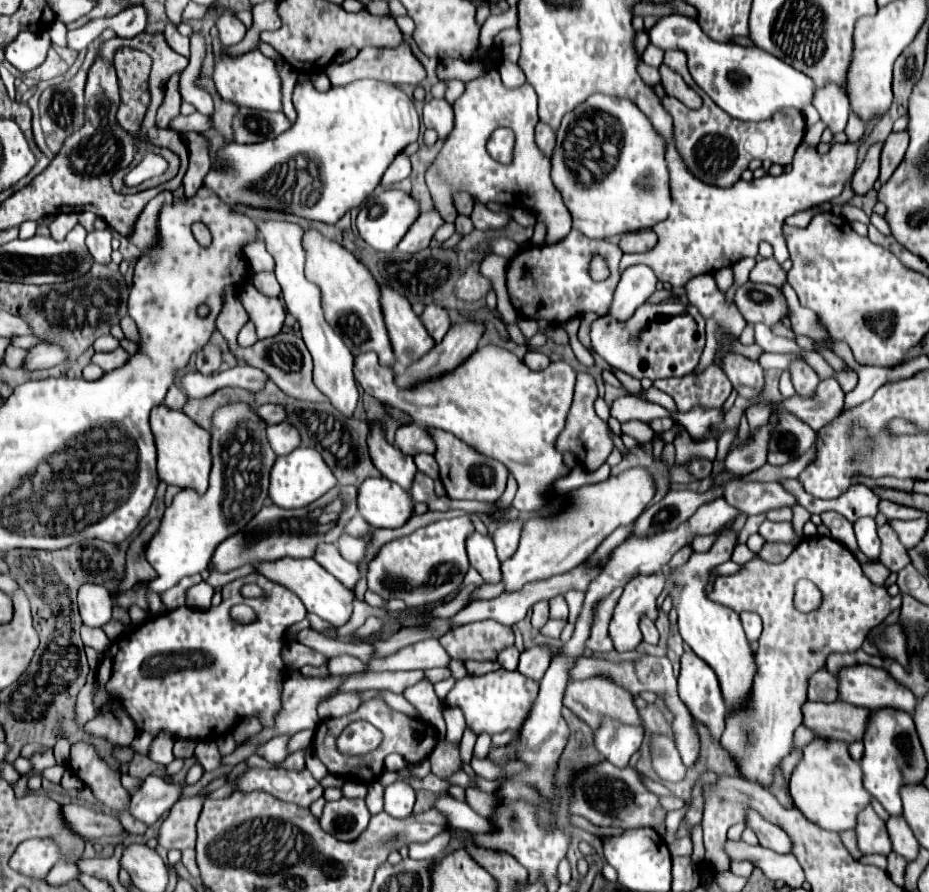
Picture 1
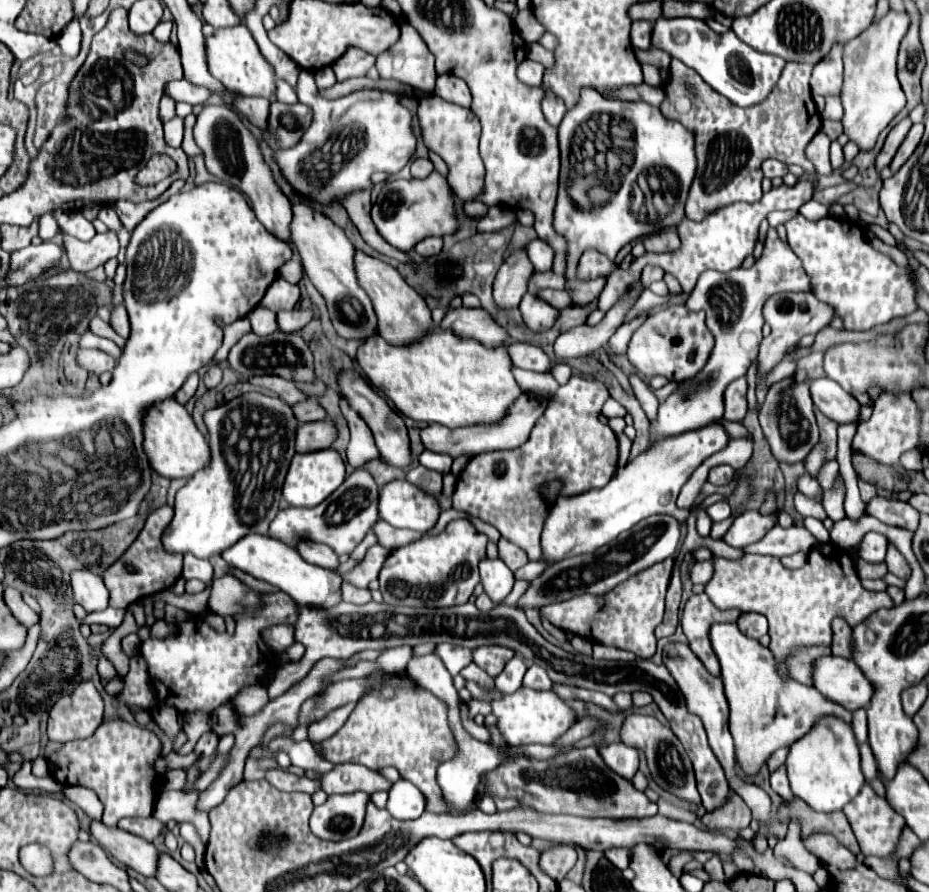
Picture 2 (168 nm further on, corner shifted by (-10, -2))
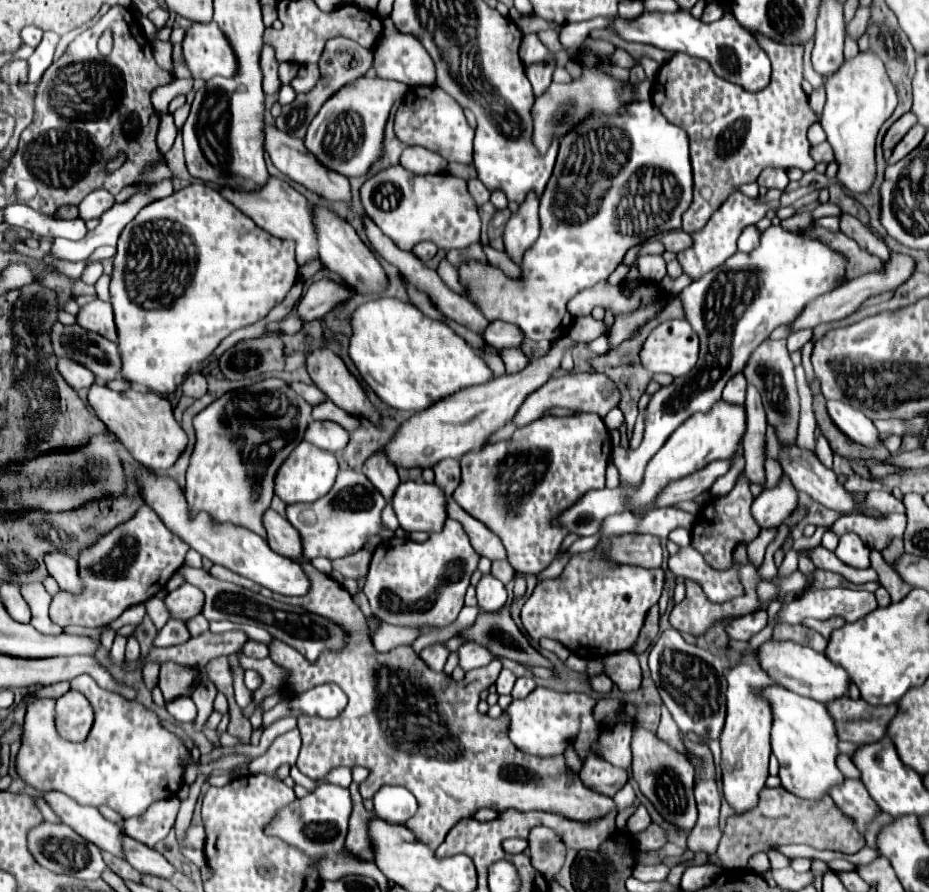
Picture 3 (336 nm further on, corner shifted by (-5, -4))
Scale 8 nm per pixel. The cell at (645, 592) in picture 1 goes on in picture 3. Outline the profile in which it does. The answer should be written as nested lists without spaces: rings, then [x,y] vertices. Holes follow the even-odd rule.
[[[594,547],[586,553],[570,555],[564,571],[556,579],[544,579],[536,585],[530,599],[524,603],[520,619],[526,633],[540,641],[542,637],[560,641],[566,649],[582,659],[600,659],[610,653],[628,651],[636,645],[638,633],[644,625],[646,611],[658,603],[664,587],[664,571],[658,569],[642,569],[634,565],[620,565],[606,557],[602,547]]]

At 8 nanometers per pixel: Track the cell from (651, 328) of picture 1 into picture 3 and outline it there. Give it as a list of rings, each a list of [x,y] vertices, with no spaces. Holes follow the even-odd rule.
[[[686,319],[666,321],[658,325],[646,339],[640,359],[652,373],[686,375],[696,365],[698,337]]]

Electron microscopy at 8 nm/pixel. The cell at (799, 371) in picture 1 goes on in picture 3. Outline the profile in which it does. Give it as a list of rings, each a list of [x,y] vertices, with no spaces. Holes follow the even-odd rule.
[[[828,401],[828,413],[832,421],[838,425],[842,433],[846,433],[852,441],[866,445],[866,447],[876,447],[880,441],[880,433],[874,427],[874,423],[862,415],[862,411],[850,407],[848,403],[842,401]]]

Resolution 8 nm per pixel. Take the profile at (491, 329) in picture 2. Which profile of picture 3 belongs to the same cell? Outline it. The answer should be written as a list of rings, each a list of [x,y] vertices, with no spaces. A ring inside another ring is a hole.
[[[492,321],[486,331],[484,331],[484,341],[498,349],[508,349],[508,347],[522,347],[524,333],[518,325],[504,323],[504,321]]]

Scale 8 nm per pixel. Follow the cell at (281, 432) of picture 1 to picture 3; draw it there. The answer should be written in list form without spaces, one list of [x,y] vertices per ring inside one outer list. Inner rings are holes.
[[[312,421],[306,429],[304,439],[320,449],[326,449],[330,453],[336,453],[338,449],[344,449],[348,443],[348,431],[342,429],[338,423],[332,421]]]

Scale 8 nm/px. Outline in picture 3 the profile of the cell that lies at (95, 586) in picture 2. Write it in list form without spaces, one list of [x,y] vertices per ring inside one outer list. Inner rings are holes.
[[[52,551],[46,553],[46,569],[48,573],[56,579],[56,583],[60,585],[60,589],[66,591],[82,591],[82,581],[78,579],[78,563],[76,559],[60,553],[60,551]]]

